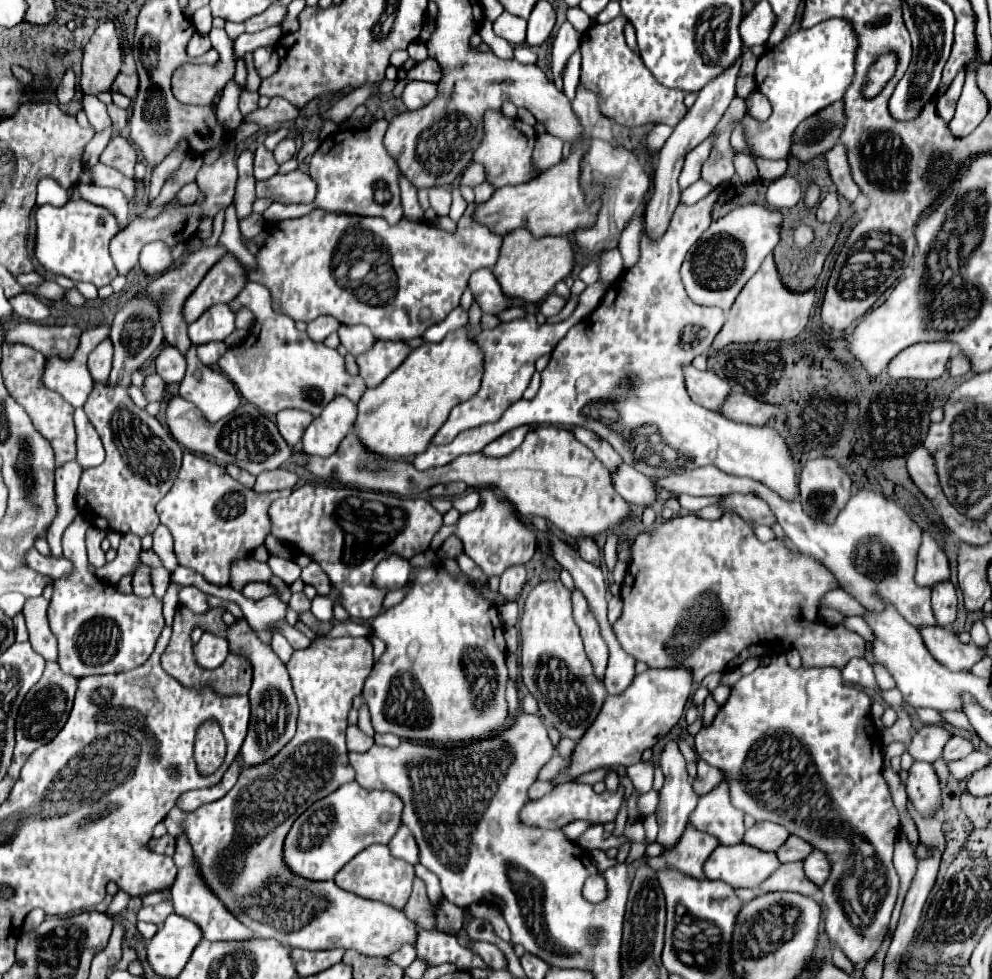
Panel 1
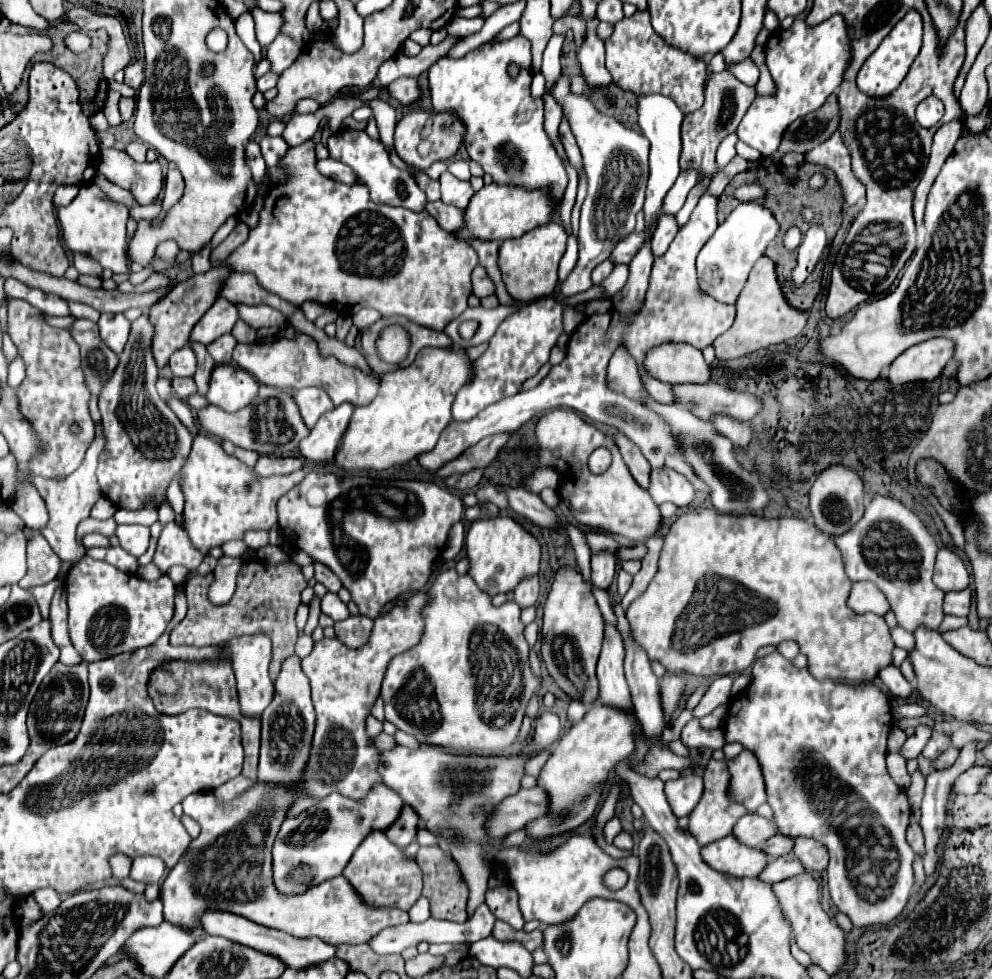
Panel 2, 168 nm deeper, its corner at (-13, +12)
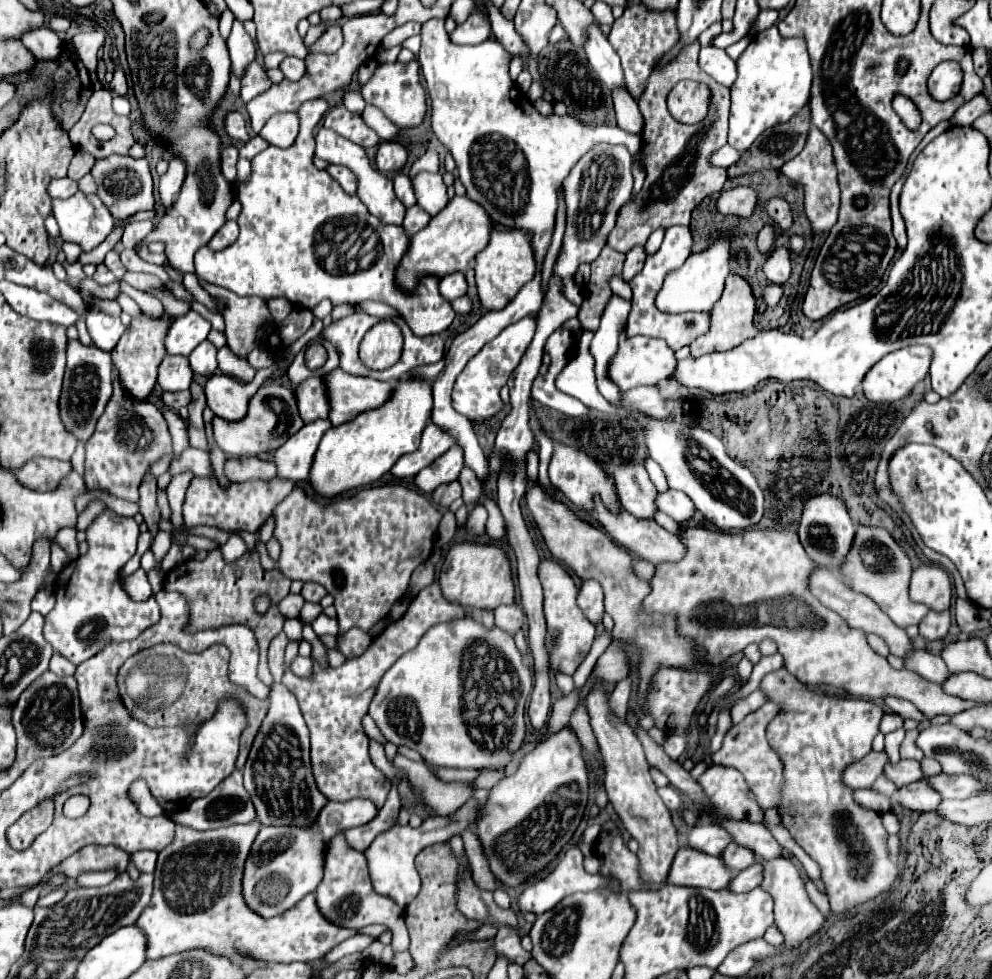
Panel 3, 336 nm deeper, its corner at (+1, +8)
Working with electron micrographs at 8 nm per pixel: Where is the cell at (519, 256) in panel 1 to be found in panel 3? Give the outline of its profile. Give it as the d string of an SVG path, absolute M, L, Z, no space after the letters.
M494 230L486 248L476 254L476 288L482 306L486 310L500 310L506 306L514 294L534 278L534 270L536 262L534 252L530 250L530 234L520 230Z

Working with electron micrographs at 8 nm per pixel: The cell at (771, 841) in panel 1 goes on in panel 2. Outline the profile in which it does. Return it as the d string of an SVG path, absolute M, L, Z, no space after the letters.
M746 814L742 816L736 826L734 826L734 836L742 842L742 844L748 844L748 846L754 846L754 848L760 848L764 846L764 842L772 836L778 834L778 828L774 822L758 816L758 814Z

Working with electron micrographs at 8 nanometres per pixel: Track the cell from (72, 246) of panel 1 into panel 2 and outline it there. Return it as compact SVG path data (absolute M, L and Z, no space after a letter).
M90 182L80 188L80 194L68 206L58 206L56 210L64 244L74 254L86 254L94 258L102 268L108 268L114 274L128 272L128 256L126 256L128 208L122 202L110 200L100 190L100 186Z

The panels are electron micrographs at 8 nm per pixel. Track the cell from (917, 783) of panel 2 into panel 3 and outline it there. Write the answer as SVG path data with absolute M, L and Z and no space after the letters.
M904 728L886 734L886 752L891 763L896 763L900 760L899 747L902 744L902 740L904 740Z

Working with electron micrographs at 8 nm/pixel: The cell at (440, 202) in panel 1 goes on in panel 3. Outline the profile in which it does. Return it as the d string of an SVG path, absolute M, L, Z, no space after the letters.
M420 172L412 178L412 188L418 206L422 206L430 216L436 216L448 204L446 184L442 182L442 174Z

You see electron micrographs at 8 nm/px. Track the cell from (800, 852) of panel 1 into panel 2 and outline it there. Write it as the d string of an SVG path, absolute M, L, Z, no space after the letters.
M776 834L774 838L770 838L762 850L772 856L772 858L778 858L778 856L784 856L784 854L790 854L794 848L794 838L792 836L786 836L786 834Z

